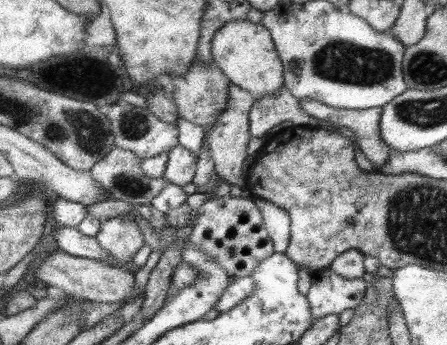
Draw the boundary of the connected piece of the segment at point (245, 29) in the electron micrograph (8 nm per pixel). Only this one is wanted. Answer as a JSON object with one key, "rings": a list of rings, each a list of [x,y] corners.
{"rings":[[[232,20],[232,22],[226,22],[226,24],[214,34],[210,46],[212,62],[228,77],[228,80],[232,84],[236,84],[236,86],[240,86],[242,90],[249,92],[254,99],[272,96],[272,94],[276,94],[276,92],[284,86],[282,61],[280,61],[280,57],[276,52],[270,32],[260,23],[254,24],[248,20]]]}

